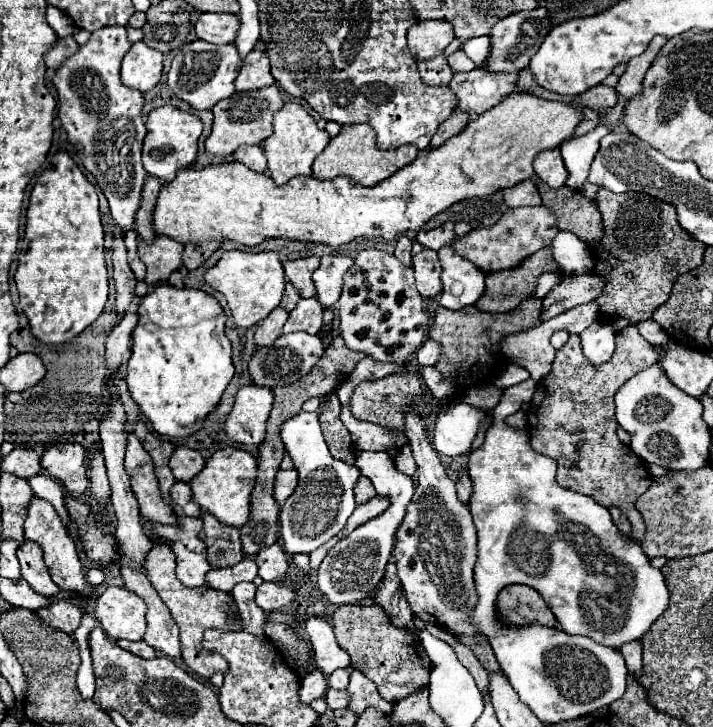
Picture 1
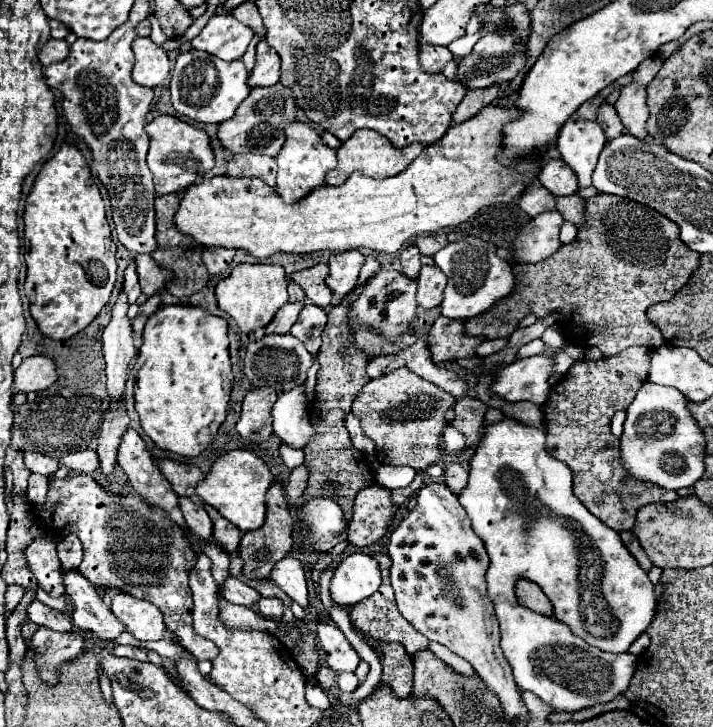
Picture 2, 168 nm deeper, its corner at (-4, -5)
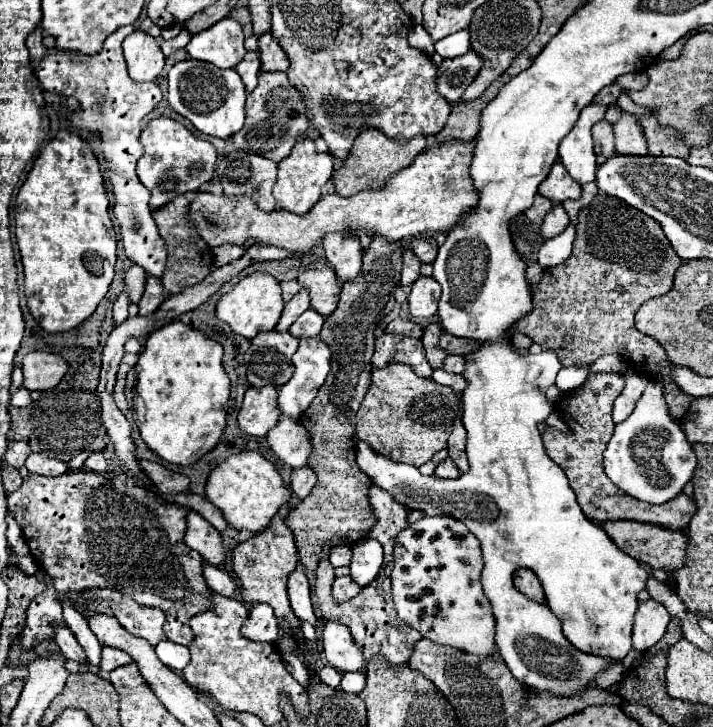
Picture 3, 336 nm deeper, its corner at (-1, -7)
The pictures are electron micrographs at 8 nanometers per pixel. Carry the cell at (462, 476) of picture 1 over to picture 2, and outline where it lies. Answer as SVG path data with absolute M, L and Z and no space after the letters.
M448 464L446 468L446 486L458 496L468 484L468 470L460 464Z

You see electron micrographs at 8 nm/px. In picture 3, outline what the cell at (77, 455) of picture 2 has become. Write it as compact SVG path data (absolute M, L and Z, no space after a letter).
M95 452L95 454L91 454L91 456L87 458L85 468L87 468L87 470L93 470L93 472L103 472L103 470L107 468L107 462L105 462L105 458L103 458L101 452Z

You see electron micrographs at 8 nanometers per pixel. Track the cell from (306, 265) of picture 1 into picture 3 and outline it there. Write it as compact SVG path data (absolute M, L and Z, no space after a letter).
M333 268L307 270L297 278L297 282L309 290L311 308L317 310L321 316L329 316L337 308L341 284Z

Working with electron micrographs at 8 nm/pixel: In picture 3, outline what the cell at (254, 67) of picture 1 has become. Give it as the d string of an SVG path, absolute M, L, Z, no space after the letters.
M271 32L259 36L259 48L261 48L259 50L261 68L265 72L285 72L289 68L289 58Z

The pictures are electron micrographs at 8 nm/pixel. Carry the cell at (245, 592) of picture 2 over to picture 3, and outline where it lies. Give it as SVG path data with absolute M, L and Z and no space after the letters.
M205 564L203 576L205 576L205 580L207 580L207 586L209 586L213 592L223 594L223 596L235 596L235 594L237 594L237 580L231 578L225 570Z

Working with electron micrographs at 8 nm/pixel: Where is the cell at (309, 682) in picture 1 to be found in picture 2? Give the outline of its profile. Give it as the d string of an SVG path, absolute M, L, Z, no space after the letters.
M322 666L316 672L316 680L318 680L318 684L320 684L322 690L330 690L332 684L334 684L334 680L336 680L336 672L332 672L332 668Z

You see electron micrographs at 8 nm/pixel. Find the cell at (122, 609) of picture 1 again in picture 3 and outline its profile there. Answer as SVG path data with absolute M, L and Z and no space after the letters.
M123 596L119 602L111 602L111 610L113 610L113 616L117 618L117 622L129 634L133 634L137 638L145 638L151 646L157 646L161 640L165 640L163 610L141 606L129 596Z

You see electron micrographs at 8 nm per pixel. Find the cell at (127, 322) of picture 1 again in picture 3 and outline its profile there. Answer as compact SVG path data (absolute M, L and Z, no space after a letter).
M147 274L145 292L143 292L143 298L139 302L139 314L153 314L153 310L157 310L157 306L161 306L163 300L165 300L165 296L163 296L161 282Z

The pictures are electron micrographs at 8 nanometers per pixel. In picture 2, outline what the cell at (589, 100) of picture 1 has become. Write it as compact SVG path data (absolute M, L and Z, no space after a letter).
M608 102L600 104L600 108L598 108L598 124L602 124L608 140L614 140L616 136L620 136L624 132L624 126L622 126L622 120L620 120L618 112Z

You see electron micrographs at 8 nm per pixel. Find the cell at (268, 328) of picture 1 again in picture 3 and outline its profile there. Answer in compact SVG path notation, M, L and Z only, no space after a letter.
M301 288L301 290L299 290L299 292L285 304L285 310L283 310L281 320L279 320L279 324L277 324L275 330L279 330L279 332L287 332L289 326L297 320L297 316L299 316L301 312L309 310L309 308L311 308L311 304L309 304L309 292L307 292L305 288Z

